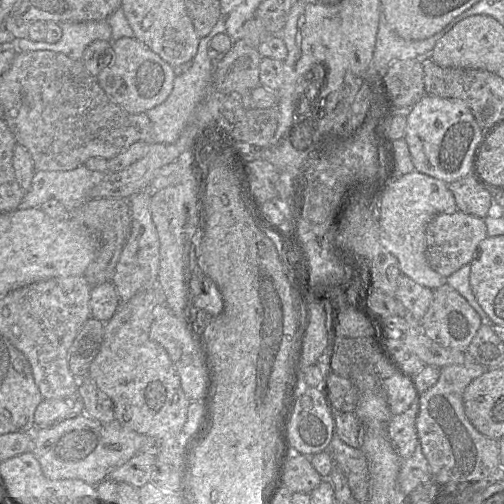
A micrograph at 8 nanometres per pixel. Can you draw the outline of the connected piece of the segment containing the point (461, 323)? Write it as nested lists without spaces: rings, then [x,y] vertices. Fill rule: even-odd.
[[[444,283],[433,290],[432,302],[421,319],[421,325],[423,333],[441,346],[466,351],[482,321],[466,299],[450,285]]]

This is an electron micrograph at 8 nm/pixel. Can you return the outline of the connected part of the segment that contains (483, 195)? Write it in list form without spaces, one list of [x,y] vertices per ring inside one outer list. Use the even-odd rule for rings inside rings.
[[[476,173],[459,178],[448,183],[457,210],[479,218],[485,218],[491,206],[491,193],[476,178]]]

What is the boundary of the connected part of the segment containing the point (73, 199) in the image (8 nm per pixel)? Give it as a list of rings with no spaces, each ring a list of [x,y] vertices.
[[[84,164],[66,171],[35,171],[32,185],[17,209],[37,208],[48,199],[60,201],[72,212],[90,198],[92,189],[107,172],[89,170]]]

